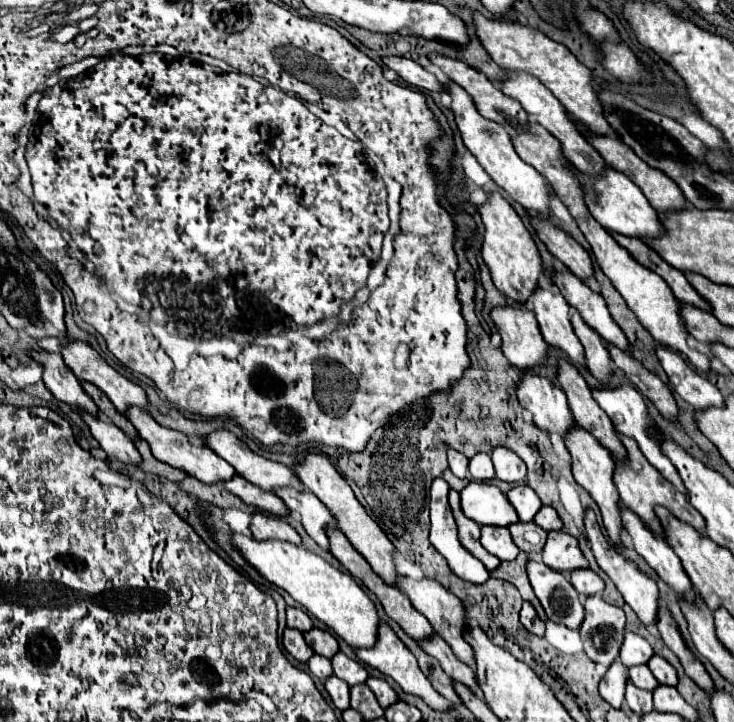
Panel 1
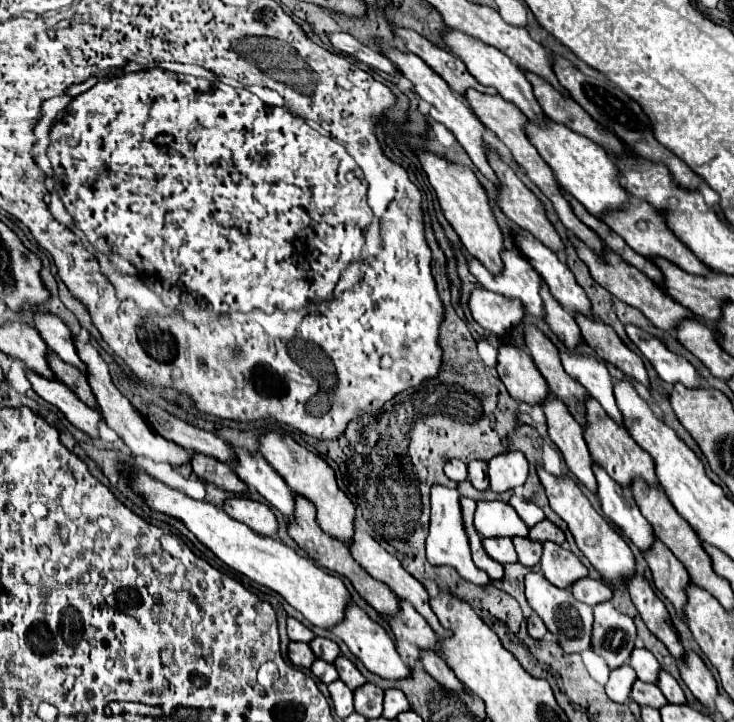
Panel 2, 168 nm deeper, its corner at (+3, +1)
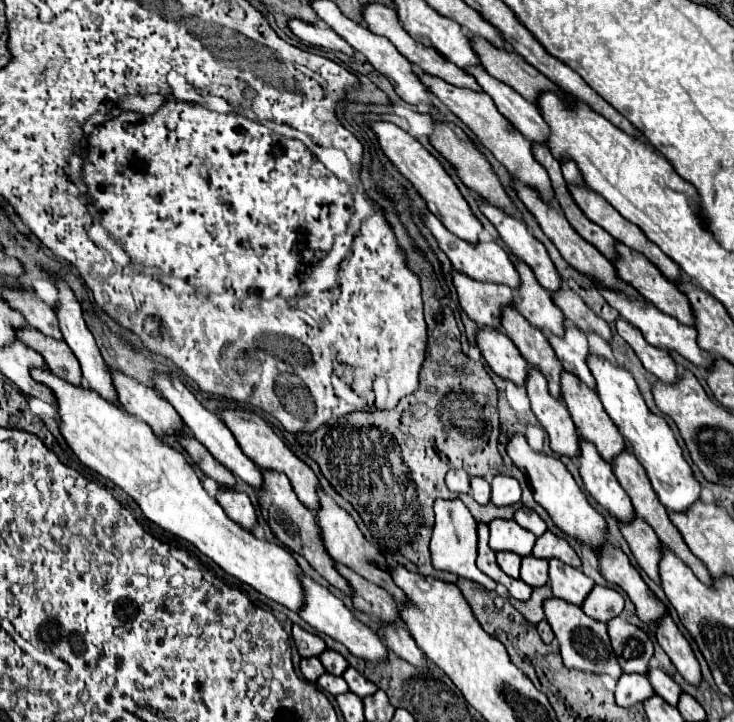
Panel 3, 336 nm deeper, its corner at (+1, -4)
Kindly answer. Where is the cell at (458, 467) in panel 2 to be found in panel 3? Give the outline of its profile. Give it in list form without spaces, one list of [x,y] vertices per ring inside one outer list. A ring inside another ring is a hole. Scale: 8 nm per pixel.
[[[450,470],[446,474],[446,486],[456,494],[470,492],[470,476],[464,470]]]

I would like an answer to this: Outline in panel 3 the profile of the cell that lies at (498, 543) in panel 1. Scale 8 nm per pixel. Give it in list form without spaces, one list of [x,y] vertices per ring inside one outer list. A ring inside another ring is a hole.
[[[496,552],[498,566],[512,578],[520,578],[520,558],[512,552]]]

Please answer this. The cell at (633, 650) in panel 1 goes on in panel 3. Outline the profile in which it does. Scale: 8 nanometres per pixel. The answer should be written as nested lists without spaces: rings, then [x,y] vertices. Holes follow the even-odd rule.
[[[648,668],[646,676],[648,676],[648,680],[650,680],[650,684],[652,684],[652,688],[658,696],[662,696],[672,706],[678,702],[678,696],[680,696],[682,688],[668,674],[664,674],[658,668]]]

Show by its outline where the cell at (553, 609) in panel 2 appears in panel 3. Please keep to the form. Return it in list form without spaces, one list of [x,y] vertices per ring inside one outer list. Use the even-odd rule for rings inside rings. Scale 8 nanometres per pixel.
[[[554,596],[544,600],[544,616],[556,634],[562,660],[568,668],[594,672],[594,674],[610,674],[614,680],[618,680],[622,676],[622,670],[616,662],[616,654],[612,654],[612,648],[608,646],[608,632],[606,632],[604,622],[598,622],[598,620],[590,618],[588,614],[584,614],[584,610],[580,606],[564,602]]]

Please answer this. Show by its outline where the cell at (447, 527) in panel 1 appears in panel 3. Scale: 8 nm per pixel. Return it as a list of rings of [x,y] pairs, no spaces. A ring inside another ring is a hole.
[[[440,498],[434,502],[434,514],[436,514],[436,524],[434,524],[432,542],[430,542],[432,566],[436,570],[452,572],[456,576],[478,582],[488,590],[494,590],[496,582],[476,568],[476,520],[472,518],[470,510],[458,498],[454,498],[454,500],[442,500]]]

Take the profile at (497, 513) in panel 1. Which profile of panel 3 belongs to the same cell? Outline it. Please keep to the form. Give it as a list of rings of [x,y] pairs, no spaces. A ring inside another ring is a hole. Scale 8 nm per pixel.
[[[496,518],[488,524],[488,528],[490,528],[490,548],[494,552],[508,550],[508,552],[516,552],[518,556],[532,554],[536,536],[528,534],[528,530],[518,526],[514,520]]]

